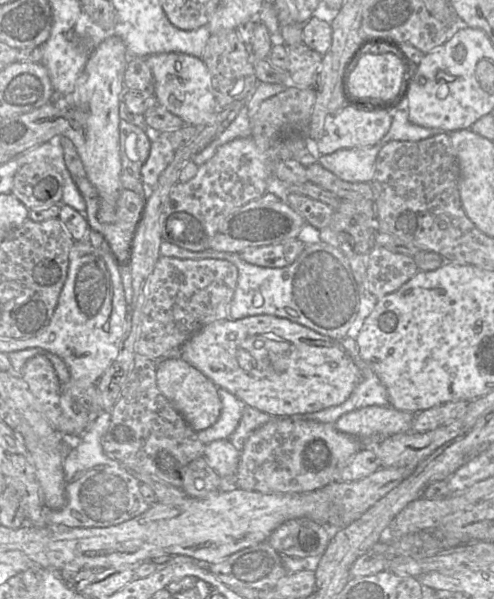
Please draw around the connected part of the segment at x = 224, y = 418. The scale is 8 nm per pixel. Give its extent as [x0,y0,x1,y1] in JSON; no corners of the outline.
[197,388,245,444]

